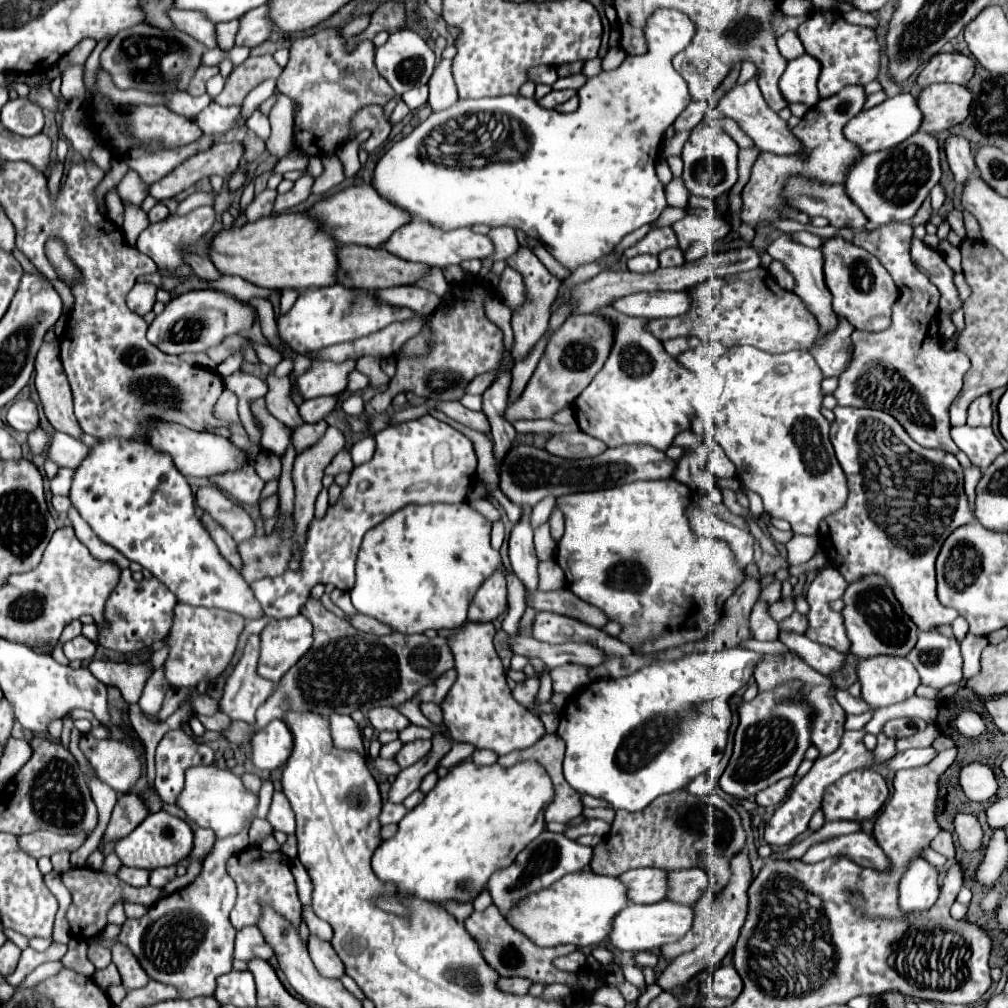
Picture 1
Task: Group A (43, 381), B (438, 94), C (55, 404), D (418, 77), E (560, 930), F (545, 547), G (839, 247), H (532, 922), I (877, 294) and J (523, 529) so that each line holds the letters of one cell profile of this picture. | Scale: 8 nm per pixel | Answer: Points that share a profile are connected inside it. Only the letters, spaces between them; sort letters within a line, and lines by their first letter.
A C
B
D
E H
F
G I
J

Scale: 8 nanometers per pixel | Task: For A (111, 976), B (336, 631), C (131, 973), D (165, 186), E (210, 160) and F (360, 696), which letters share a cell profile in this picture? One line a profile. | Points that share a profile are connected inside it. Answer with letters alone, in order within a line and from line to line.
A
B F
C
D E

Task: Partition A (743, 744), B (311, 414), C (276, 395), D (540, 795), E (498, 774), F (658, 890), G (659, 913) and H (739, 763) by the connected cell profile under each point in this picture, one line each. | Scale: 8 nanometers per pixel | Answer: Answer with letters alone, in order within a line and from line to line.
A H
B
C
D E
F
G

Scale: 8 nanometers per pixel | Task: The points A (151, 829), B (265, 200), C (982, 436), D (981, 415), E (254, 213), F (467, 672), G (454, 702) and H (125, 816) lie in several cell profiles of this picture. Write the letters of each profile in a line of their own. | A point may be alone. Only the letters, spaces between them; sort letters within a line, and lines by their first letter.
A
B E
C
D
F G
H

